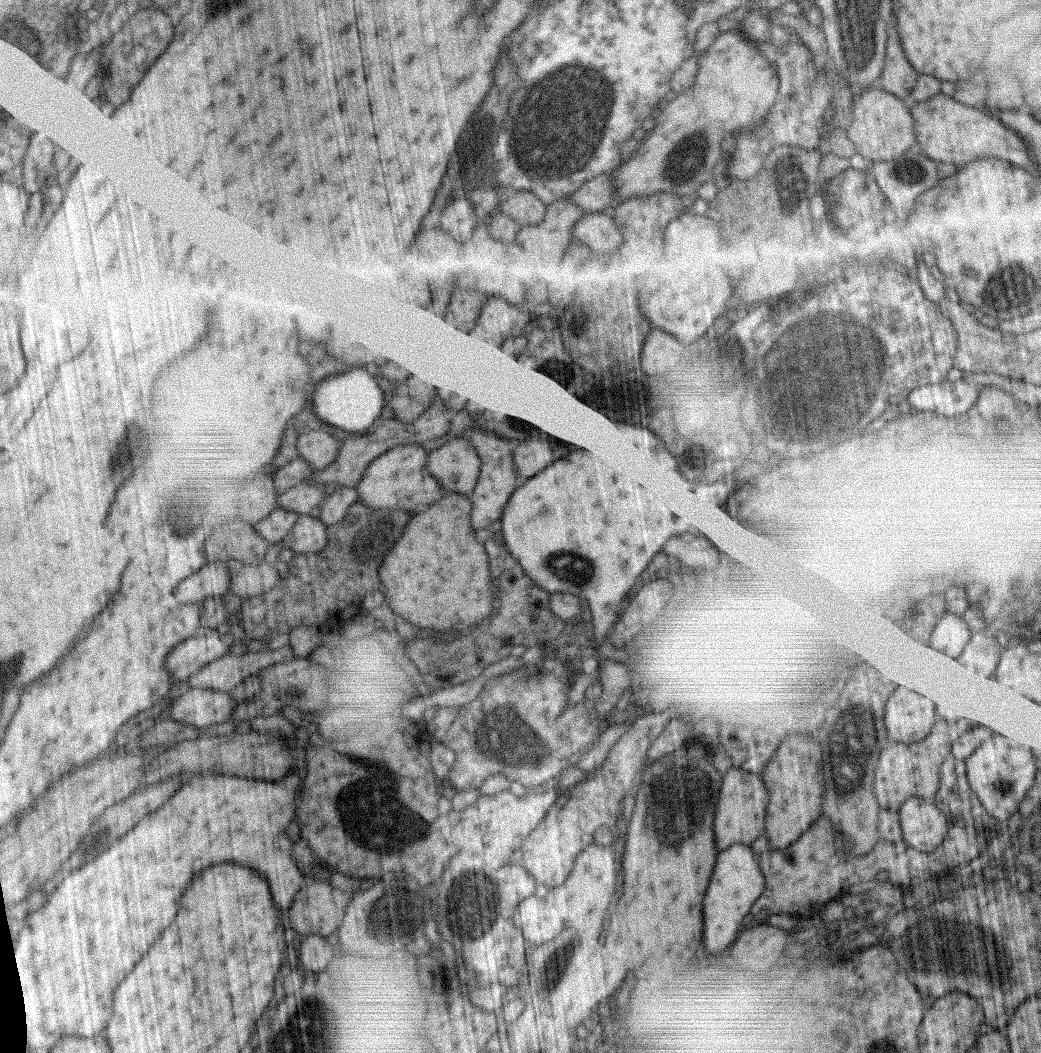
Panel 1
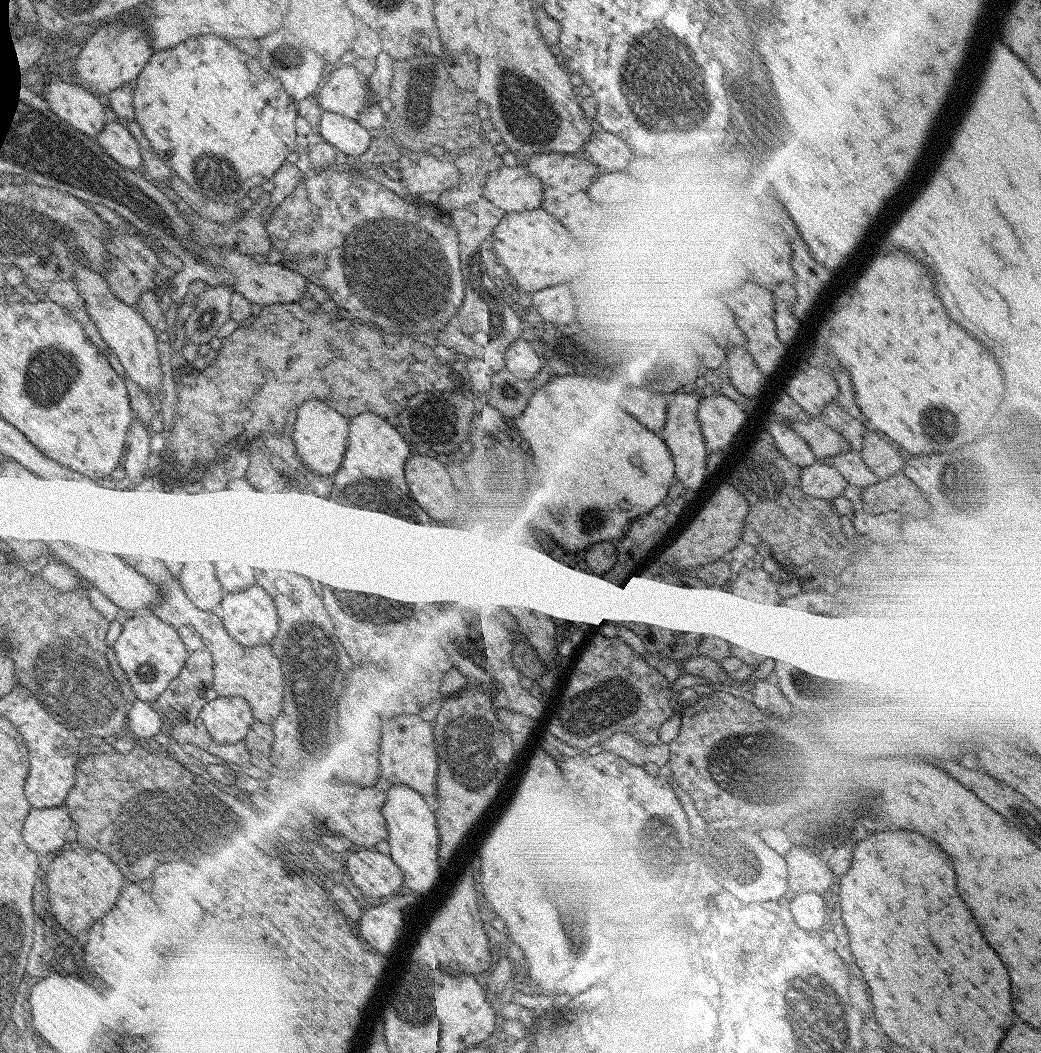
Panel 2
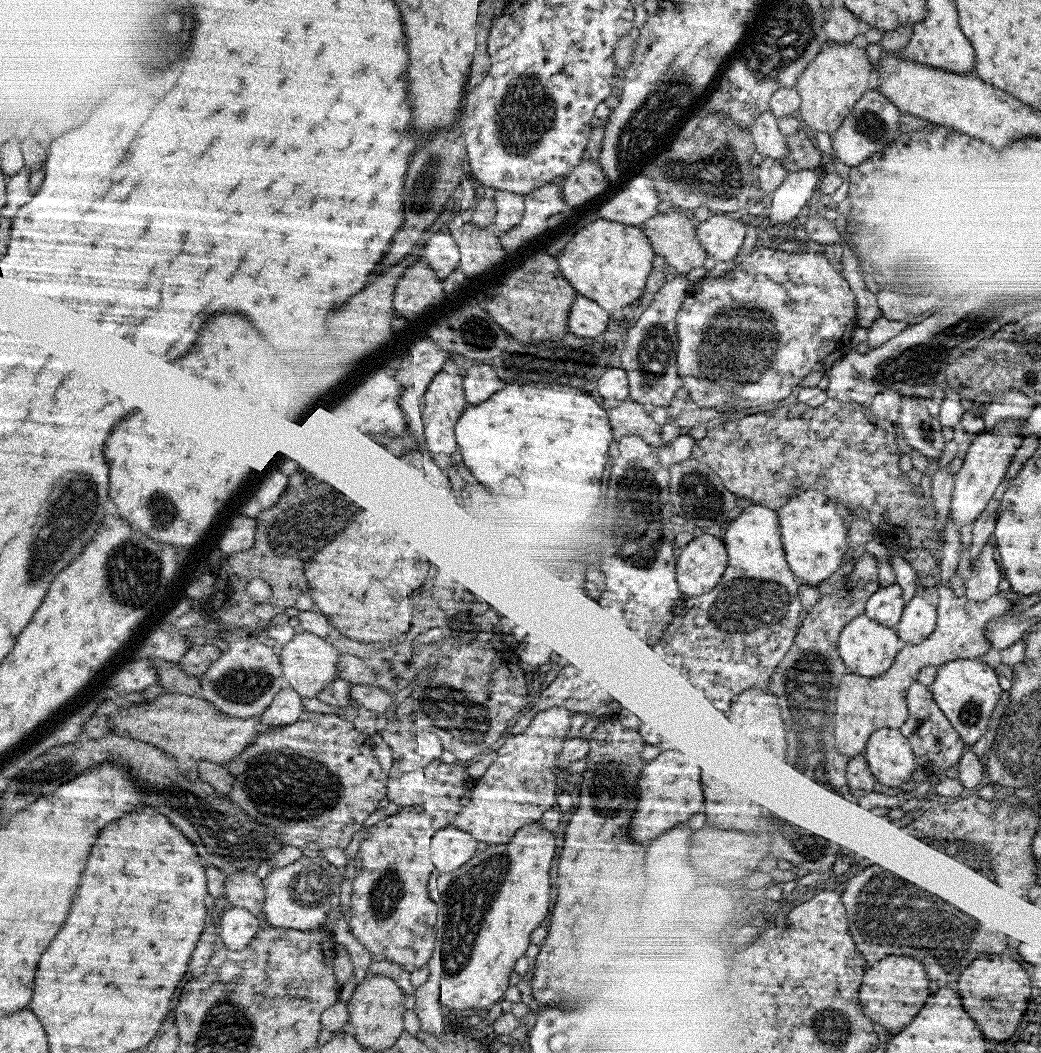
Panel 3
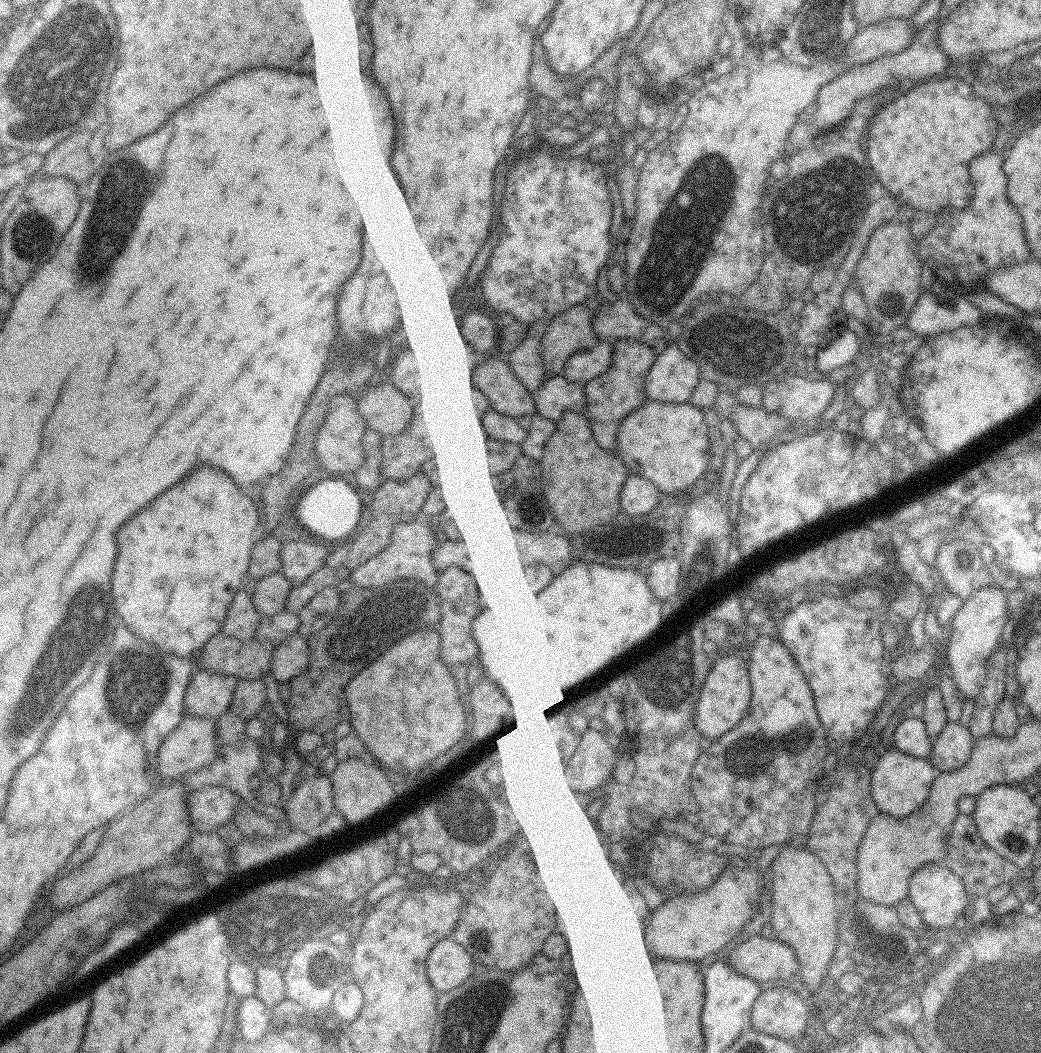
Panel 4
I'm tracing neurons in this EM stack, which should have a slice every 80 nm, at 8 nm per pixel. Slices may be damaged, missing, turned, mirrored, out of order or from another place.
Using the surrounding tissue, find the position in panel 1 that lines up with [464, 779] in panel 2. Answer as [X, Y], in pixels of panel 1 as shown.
[680, 842]

